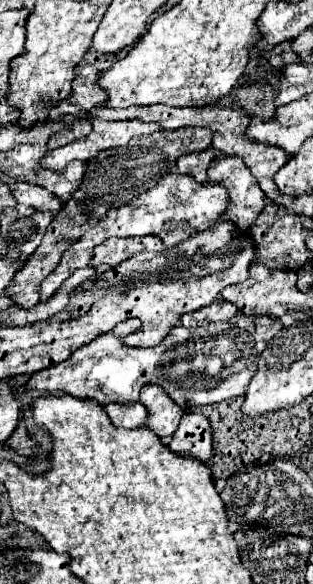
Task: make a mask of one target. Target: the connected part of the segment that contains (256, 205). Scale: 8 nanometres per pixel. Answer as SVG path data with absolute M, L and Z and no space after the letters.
M220 153L208 167L206 181L220 181L230 193L230 209L220 219L234 221L240 229L248 229L264 207L264 193L242 157Z

